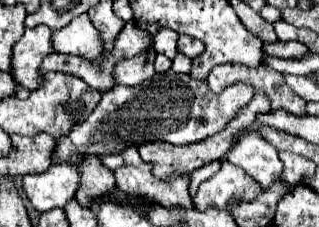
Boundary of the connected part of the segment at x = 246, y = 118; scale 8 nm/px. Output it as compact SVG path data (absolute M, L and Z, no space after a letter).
M257 90L257 92L255 92L255 98L253 98L247 106L243 106L243 108L235 114L235 118L233 118L219 134L215 134L213 138L207 138L205 142L197 142L197 144L193 144L193 146L173 146L173 144L169 144L169 142L157 140L157 142L147 142L147 144L143 144L139 150L141 150L143 160L153 166L153 174L155 174L155 178L159 178L159 180L165 180L167 176L179 174L179 172L183 172L183 170L185 170L185 174L189 174L189 172L193 172L195 168L201 168L201 166L205 166L205 164L209 164L209 162L213 162L213 160L225 160L227 150L231 150L231 146L233 146L235 134L239 134L239 132L243 132L243 130L249 130L251 124L255 122L257 112L269 112L269 110L271 110L271 102L269 102L267 94L263 94L263 92Z

